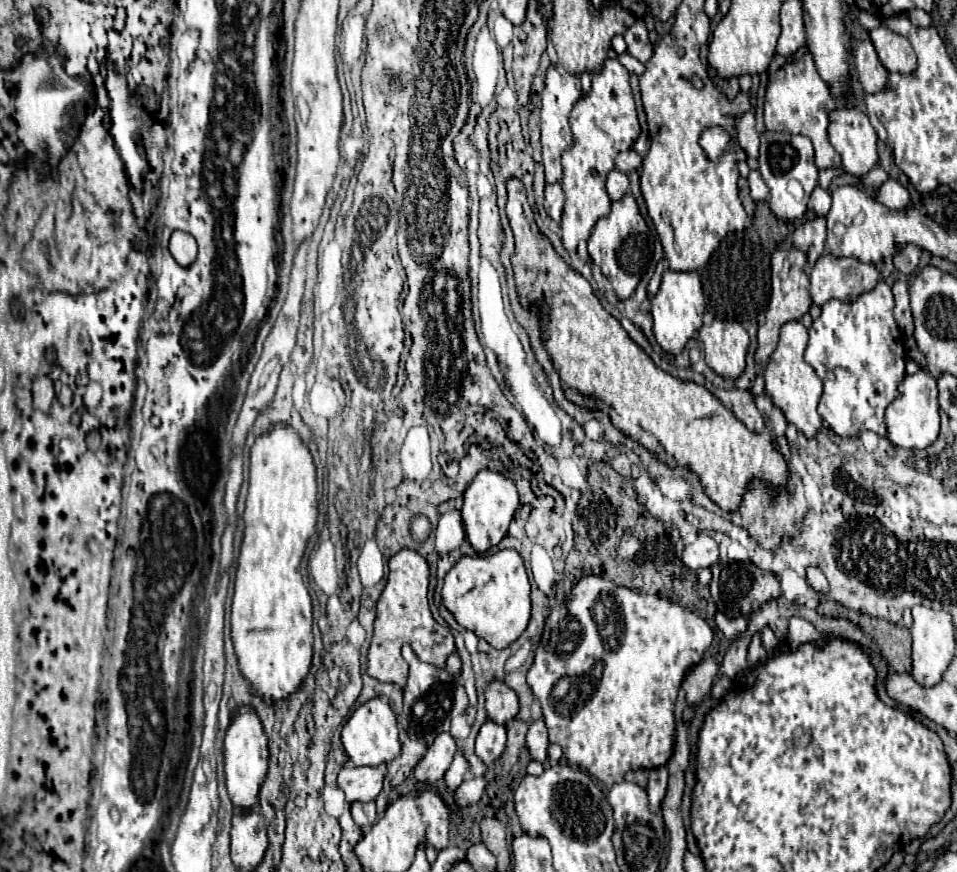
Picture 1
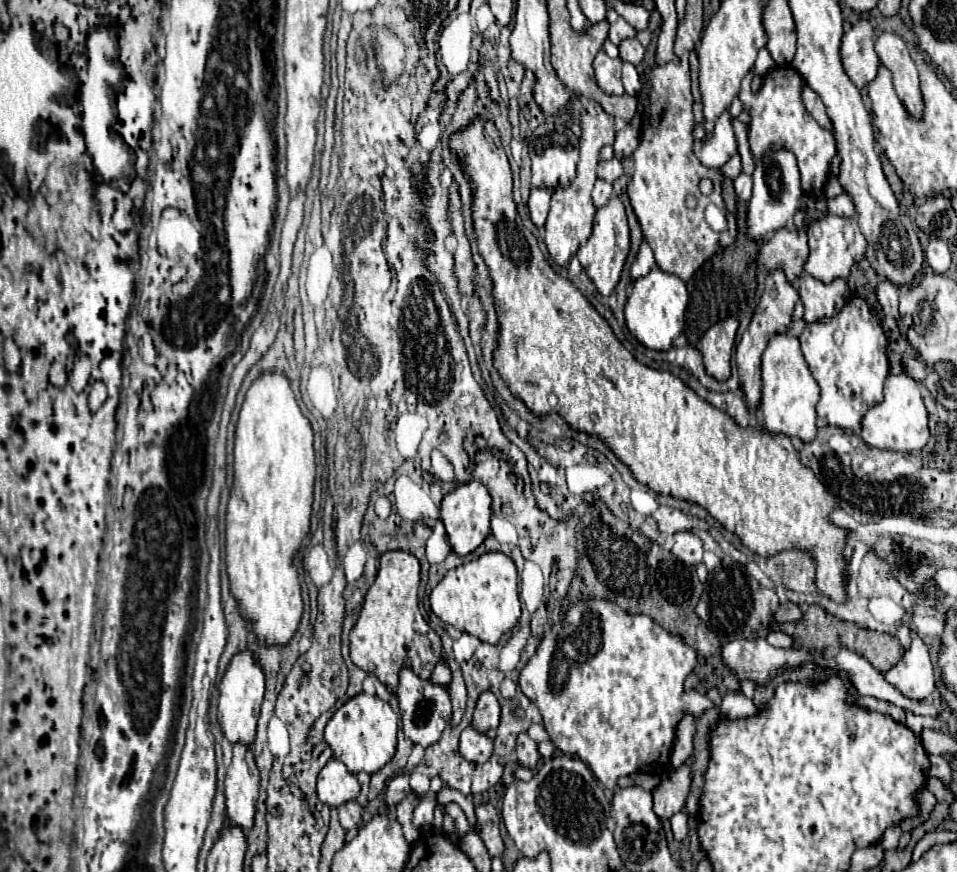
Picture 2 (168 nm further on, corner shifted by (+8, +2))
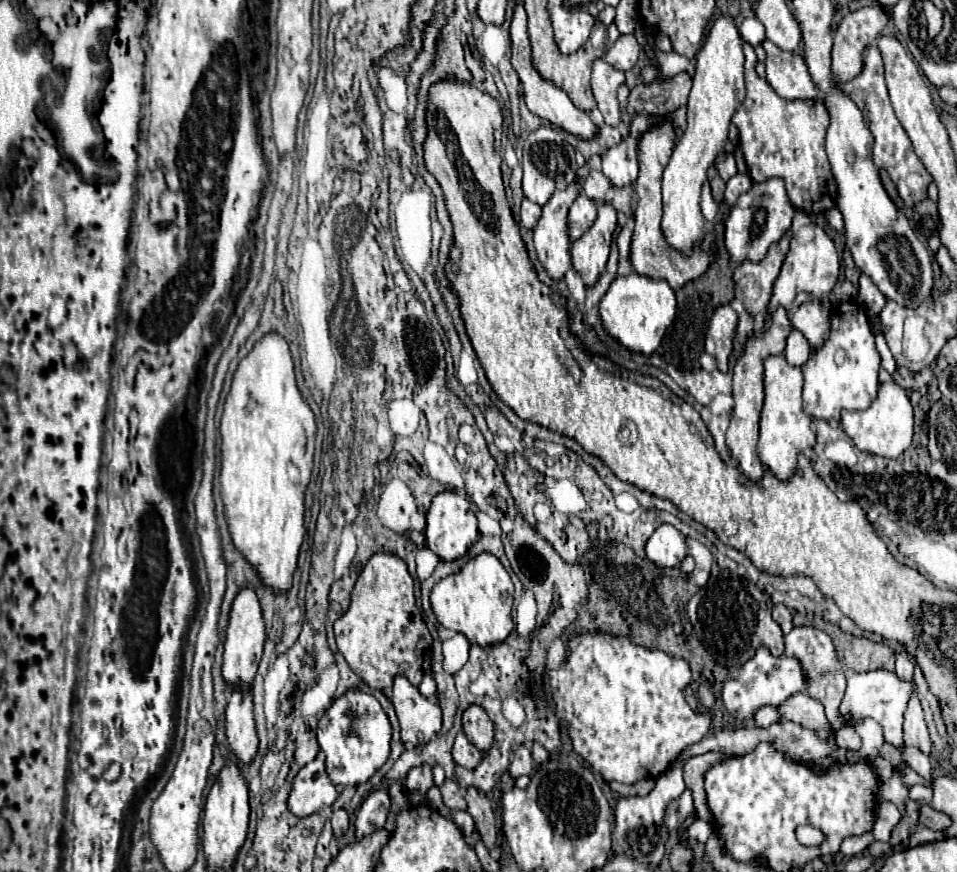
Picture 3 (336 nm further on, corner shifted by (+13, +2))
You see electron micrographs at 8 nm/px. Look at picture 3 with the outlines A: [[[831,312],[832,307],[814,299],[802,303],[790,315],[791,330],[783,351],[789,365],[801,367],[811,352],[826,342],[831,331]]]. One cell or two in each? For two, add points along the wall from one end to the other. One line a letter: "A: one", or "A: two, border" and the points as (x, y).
A: two, border (791, 328), (795, 328), (805, 338), (812, 350)

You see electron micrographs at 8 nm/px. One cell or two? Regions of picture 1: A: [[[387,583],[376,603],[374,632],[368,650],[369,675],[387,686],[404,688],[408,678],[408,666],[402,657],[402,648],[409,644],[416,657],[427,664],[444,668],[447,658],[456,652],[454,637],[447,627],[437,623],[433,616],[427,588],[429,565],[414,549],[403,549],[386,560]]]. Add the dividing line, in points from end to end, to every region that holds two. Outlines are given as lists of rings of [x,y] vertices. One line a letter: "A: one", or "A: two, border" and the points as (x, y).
A: one

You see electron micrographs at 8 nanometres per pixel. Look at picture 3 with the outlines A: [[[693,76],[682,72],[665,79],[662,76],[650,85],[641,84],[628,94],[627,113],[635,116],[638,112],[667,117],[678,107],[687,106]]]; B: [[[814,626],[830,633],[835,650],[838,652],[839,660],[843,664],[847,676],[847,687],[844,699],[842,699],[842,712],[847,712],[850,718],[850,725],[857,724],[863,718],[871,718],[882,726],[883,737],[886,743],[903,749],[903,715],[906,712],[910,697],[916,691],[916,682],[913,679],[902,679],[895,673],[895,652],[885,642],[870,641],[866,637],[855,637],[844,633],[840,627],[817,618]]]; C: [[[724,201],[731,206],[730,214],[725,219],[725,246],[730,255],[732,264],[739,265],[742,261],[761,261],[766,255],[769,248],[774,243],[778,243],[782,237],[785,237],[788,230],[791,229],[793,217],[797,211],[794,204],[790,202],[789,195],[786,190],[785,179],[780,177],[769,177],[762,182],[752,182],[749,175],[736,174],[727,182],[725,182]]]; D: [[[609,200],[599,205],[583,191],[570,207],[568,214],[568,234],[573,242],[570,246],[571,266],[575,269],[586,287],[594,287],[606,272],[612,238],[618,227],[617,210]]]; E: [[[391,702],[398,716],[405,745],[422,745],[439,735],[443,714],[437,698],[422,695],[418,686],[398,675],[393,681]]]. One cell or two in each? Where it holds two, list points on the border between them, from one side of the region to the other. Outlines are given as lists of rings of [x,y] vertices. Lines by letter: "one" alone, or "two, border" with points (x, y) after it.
A: one
B: two, border (894, 670), (871, 670), (848, 671)
C: two, border (753, 182), (749, 189), (731, 206)
D: two, border (599, 205), (595, 219), (573, 242)
E: one

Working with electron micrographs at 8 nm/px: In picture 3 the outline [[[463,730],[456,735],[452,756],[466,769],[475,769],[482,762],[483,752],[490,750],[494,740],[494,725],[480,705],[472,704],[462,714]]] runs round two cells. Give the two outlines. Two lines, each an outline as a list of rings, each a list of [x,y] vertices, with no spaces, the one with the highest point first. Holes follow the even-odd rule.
[[[472,704],[465,708],[461,721],[466,738],[483,752],[490,750],[494,740],[494,725],[482,706]]]
[[[463,730],[456,735],[452,756],[454,762],[466,769],[475,769],[482,762],[483,751],[466,738]]]

